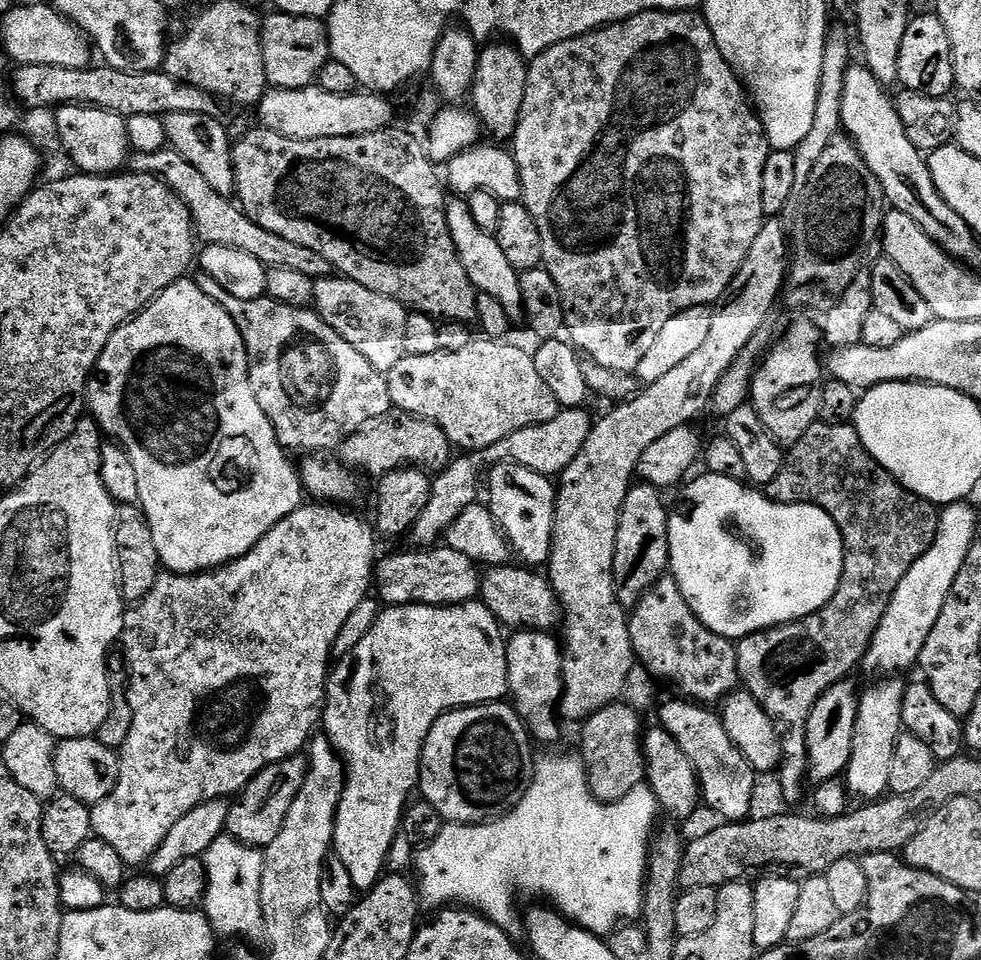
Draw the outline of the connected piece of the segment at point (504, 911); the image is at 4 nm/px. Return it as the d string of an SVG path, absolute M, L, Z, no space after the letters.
M548 750L545 756L537 755L535 757L534 763L532 765L532 781L530 782L530 786L526 790L526 794L522 798L522 802L517 806L517 808L512 809L512 811L508 812L504 816L497 816L494 820L489 820L486 824L450 824L445 823L443 830L438 834L438 838L434 838L430 843L423 845L419 849L420 852L416 856L416 872L420 875L420 880L418 879L418 891L420 894L420 903L423 905L425 909L432 908L431 910L439 910L445 906L463 906L466 908L473 909L477 912L481 912L485 918L487 918L490 922L494 922L499 928L503 928L505 932L512 934L515 933L515 928L519 929L522 924L522 916L521 913L516 913L516 899L519 898L520 892L524 896L545 896L547 903L551 905L551 907L555 908L560 915L564 916L568 920L572 921L573 924L578 925L580 928L586 929L588 932L594 933L595 936L604 938L609 934L615 932L618 928L620 928L622 922L632 922L637 919L644 911L644 877L648 875L648 849L652 842L652 837L654 833L657 831L658 823L656 824L656 815L661 815L662 809L660 803L658 802L658 798L654 794L654 790L648 787L647 783L639 784L638 786L634 786L634 790L630 790L630 794L626 794L626 798L622 798L618 802L614 802L613 804L604 804L601 800L596 800L594 798L594 794L590 790L590 786L588 785L588 769L581 757L579 755L571 756L568 752L552 752L556 750Z

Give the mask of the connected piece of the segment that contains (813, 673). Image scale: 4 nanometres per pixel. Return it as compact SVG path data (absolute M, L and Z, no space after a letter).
M818 422L814 426L810 426L810 430L806 430L806 434L802 434L802 438L798 438L798 442L787 449L782 470L778 470L778 478L774 478L774 482L766 485L766 495L779 504L813 504L822 510L826 510L826 514L830 514L830 518L834 518L834 522L840 528L840 533L844 539L844 573L842 574L840 585L834 594L834 598L830 598L830 602L826 606L822 606L814 614L803 616L801 620L794 620L790 624L780 624L776 628L767 628L761 632L750 634L736 644L740 684L762 706L762 710L766 710L766 714L774 722L774 730L778 734L778 742L782 746L782 758L780 759L778 769L778 777L780 776L780 796L786 803L796 804L803 798L804 784L806 785L806 781L808 780L806 726L808 725L810 714L814 710L814 702L818 702L818 698L822 698L822 694L826 689L834 686L840 680L849 679L853 675L851 672L855 668L859 669L863 665L864 655L868 652L868 647L872 645L874 634L878 630L878 626L890 606L890 598L894 594L894 590L898 590L898 582L902 582L902 578L906 578L906 570L910 570L910 566L914 566L914 562L918 562L918 558L922 558L922 554L926 554L926 550L930 550L930 546L938 534L940 512L938 511L937 505L931 504L929 500L923 500L920 496L915 496L913 492L903 488L889 474L862 446L862 438L858 438L856 429L852 424L822 424Z

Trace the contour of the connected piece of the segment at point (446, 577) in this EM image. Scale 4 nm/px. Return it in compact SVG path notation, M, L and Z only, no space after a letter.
M447 544L426 549L410 548L408 552L384 555L374 569L374 588L377 597L387 607L402 605L467 604L479 597L482 572L479 565L466 554L461 554Z

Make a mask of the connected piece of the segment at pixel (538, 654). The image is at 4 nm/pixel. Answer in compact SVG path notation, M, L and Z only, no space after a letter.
M525 628L513 631L506 640L508 696L529 733L539 743L541 740L548 744L544 746L555 745L552 743L560 736L561 721L558 719L557 709L560 707L560 697L564 695L564 654L561 641L554 637L552 632L535 632L532 628Z

